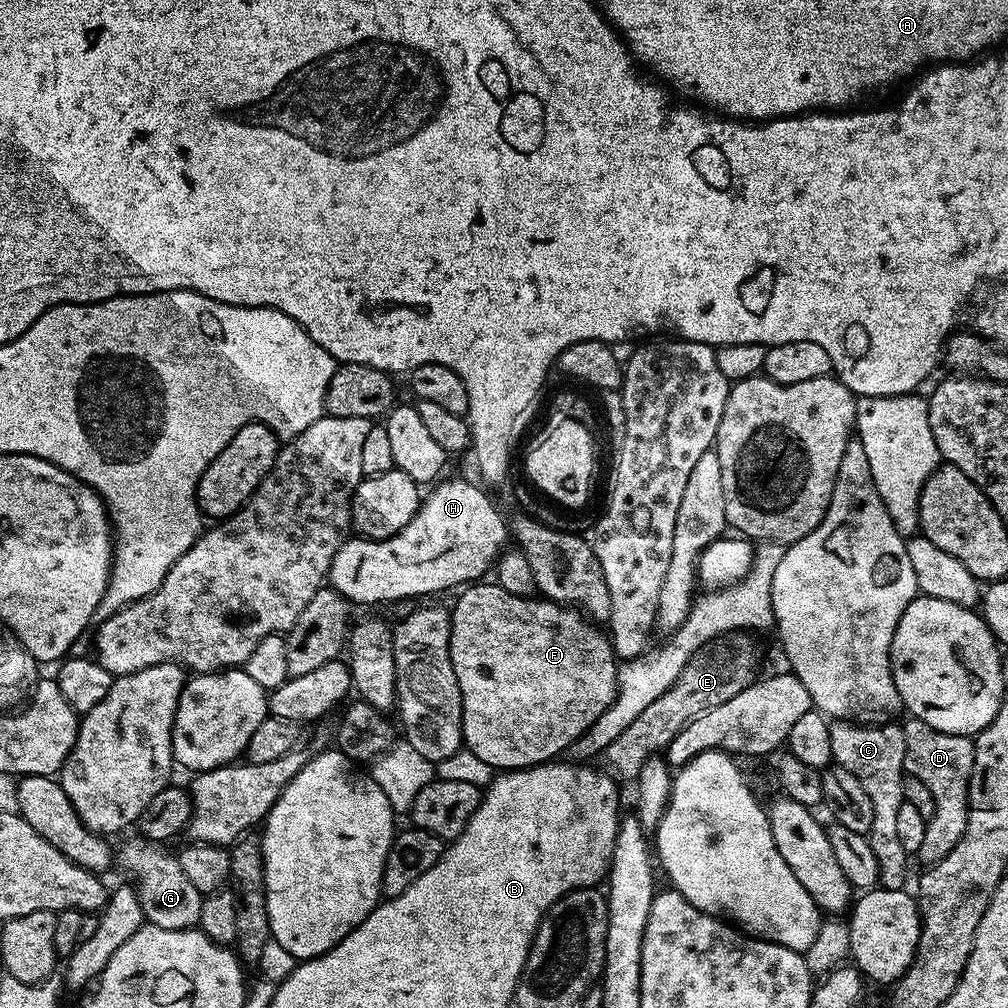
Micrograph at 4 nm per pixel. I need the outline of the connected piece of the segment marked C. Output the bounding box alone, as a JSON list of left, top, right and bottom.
[830,720,909,888]

